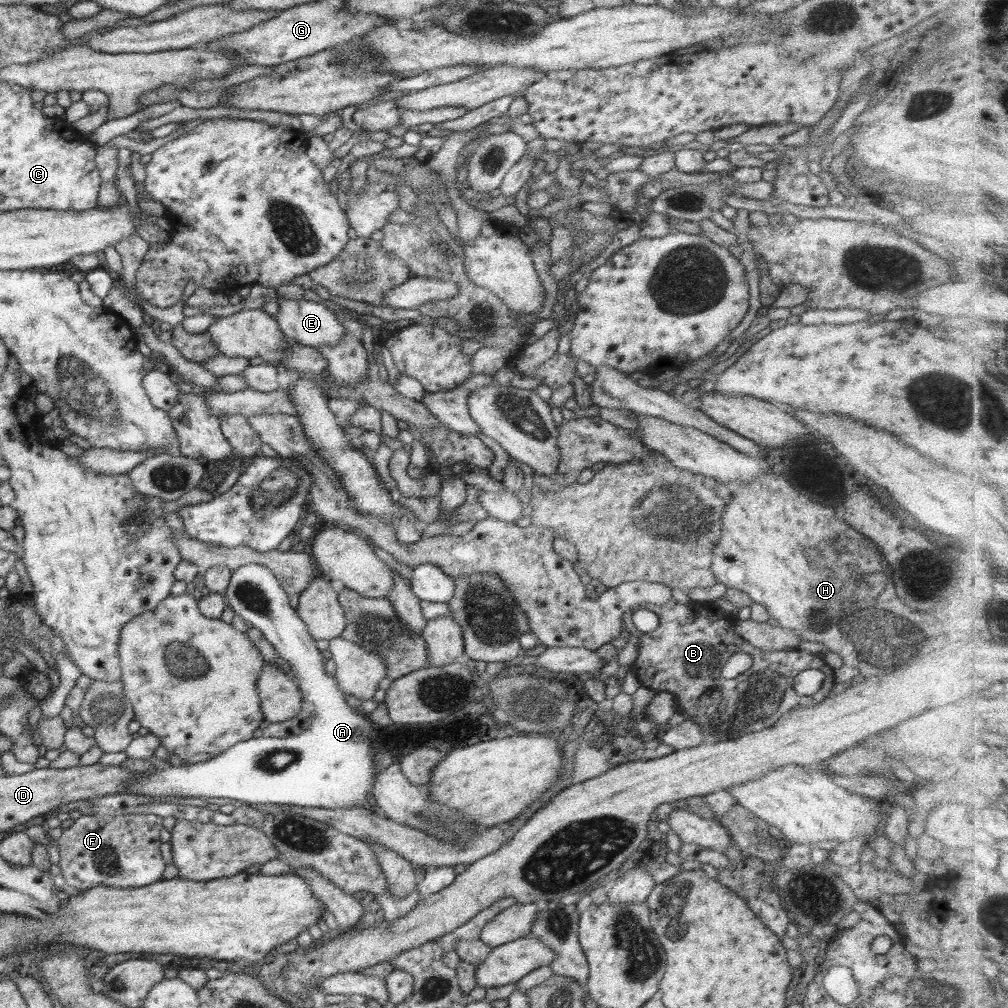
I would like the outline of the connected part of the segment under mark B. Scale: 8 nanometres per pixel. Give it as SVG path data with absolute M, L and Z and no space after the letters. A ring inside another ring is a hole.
M672 598L664 605L650 604L650 610L660 619L660 626L652 633L640 632L632 625L632 613L637 609L626 609L623 614L622 636L634 636L639 639L638 652L635 654L635 672L641 686L664 691L674 696L678 711L685 713L687 719L702 726L704 733L712 734L719 740L735 739L745 734L771 727L782 715L797 706L811 707L829 696L836 680L834 669L827 665L821 656L802 649L760 650L747 640L736 635L731 624L737 619L724 612L718 603L703 602L693 605L684 604ZM815 668L825 674L824 682L818 692L812 696L800 696L793 687L799 672Z

